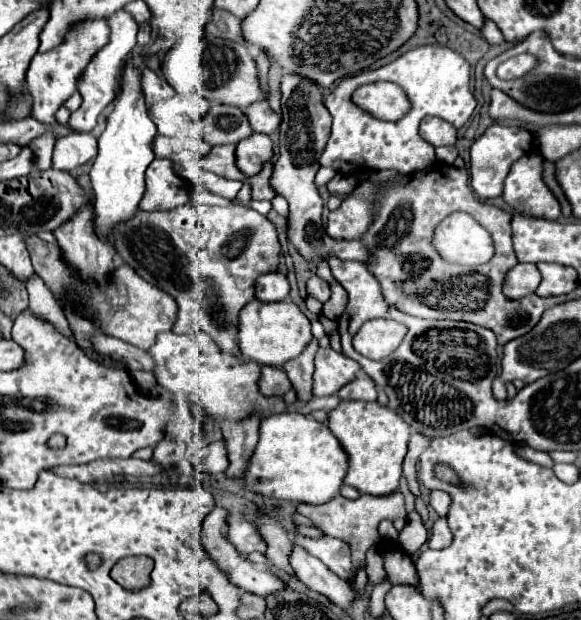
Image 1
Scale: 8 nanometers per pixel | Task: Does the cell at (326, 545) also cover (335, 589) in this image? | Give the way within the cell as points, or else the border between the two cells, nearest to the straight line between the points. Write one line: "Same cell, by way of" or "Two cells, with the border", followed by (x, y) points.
Two cells, with the border (293, 544), (303, 547), (309, 554), (319, 558), (339, 578), (352, 583)

